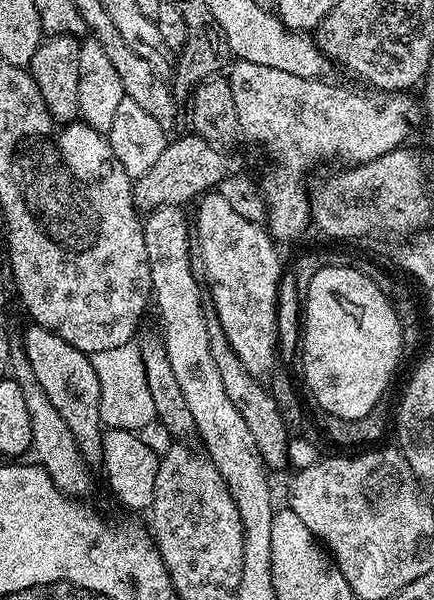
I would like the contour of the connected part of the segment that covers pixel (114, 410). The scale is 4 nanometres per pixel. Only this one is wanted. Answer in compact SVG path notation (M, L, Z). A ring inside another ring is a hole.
M136 341L90 355L100 386L100 420L104 427L138 432L156 419L154 400L147 387L146 368L140 345Z

